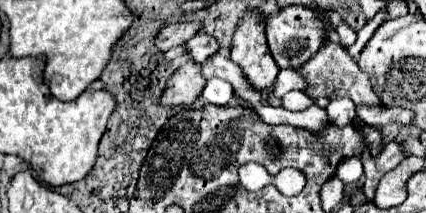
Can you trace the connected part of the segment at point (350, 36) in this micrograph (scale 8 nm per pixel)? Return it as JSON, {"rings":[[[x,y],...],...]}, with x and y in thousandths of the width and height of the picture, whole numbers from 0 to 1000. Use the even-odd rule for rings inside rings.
{"rings":[[[798,89],[789,146],[796,164],[798,207],[805,221],[817,225],[833,202],[838,160],[817,122],[817,113],[805,89]]]}

